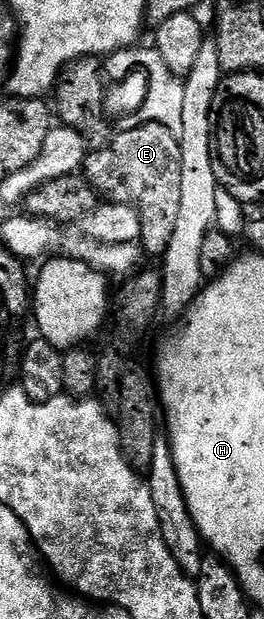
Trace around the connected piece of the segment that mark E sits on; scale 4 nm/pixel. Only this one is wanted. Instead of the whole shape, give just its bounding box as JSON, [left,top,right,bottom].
[85,123,181,257]

